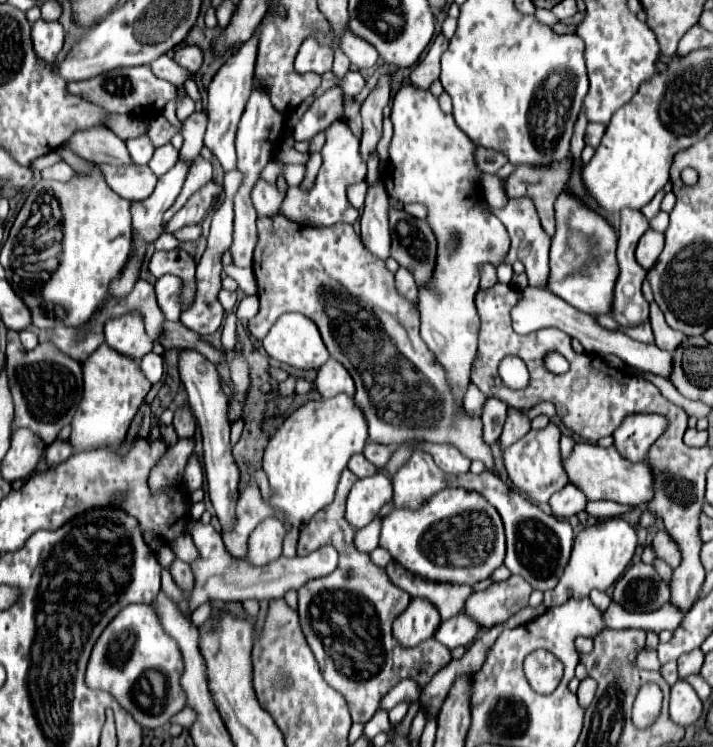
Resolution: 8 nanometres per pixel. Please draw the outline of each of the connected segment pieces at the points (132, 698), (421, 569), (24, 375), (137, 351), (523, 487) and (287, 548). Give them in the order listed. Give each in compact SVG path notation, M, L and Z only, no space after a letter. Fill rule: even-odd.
M129 605L119 611L119 615L107 625L107 629L97 639L87 665L85 683L91 689L101 689L111 693L121 705L125 705L125 709L135 717L135 721L141 727L157 729L167 725L169 719L185 707L185 691L181 689L179 683L181 673L183 673L183 661L181 661L179 645L165 633L157 609L153 605Z
M447 487L417 511L397 509L383 519L381 547L409 573L437 583L475 585L491 577L505 559L505 533L497 509L475 491Z
M9 329L5 369L9 375L9 387L15 401L13 429L27 427L33 433L37 433L47 445L53 443L59 431L73 421L73 415L81 403L83 397L81 363L73 361L67 353L59 351L49 341L43 341L33 351L27 351L19 341L19 333ZM71 375L73 375L73 409L71 409Z
M139 311L105 321L105 341L119 353L135 359L141 359L153 349L153 341L145 333L145 323Z
M551 421L545 429L531 429L525 437L521 437L513 445L509 445L509 449L505 449L505 467L509 479L521 493L525 493L535 503L547 503L555 491L563 489L569 483L569 479L565 477L565 469L561 469L559 439L561 431Z
M287 527L287 535L283 539L283 555L287 555L287 557L293 557L295 555L297 537L299 537L299 531L293 529L293 527Z

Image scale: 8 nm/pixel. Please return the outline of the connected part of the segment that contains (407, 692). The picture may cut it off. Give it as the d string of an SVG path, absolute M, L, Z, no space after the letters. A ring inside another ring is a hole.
M405 679L405 681L401 681L399 685L395 685L395 687L383 697L381 707L389 711L389 709L395 707L399 701L409 701L409 703L411 703L413 699L419 697L419 693L421 693L421 687L417 685L417 681Z

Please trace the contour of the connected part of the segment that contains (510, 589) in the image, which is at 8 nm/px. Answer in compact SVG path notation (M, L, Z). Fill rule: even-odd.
M511 575L507 581L493 583L489 589L473 593L463 611L479 621L481 627L493 627L527 607L531 593L533 587L523 577Z

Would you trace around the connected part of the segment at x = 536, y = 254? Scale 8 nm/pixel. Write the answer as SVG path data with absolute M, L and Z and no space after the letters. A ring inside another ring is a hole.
M515 197L515 199L509 199L509 203L501 210L491 210L484 201L483 207L491 213L495 213L499 217L499 221L503 221L503 225L509 231L511 249L509 249L509 255L507 255L505 261L509 261L509 263L521 261L525 265L529 285L531 287L545 287L549 283L549 245L551 245L551 237L541 229L541 223L539 223L533 201L529 197Z

